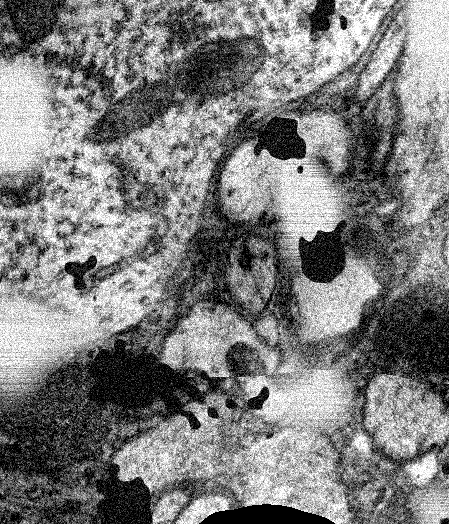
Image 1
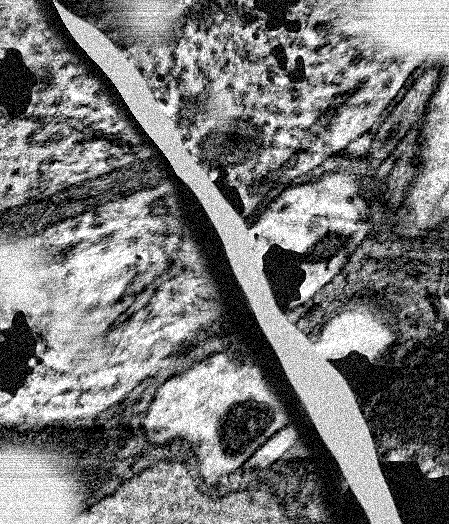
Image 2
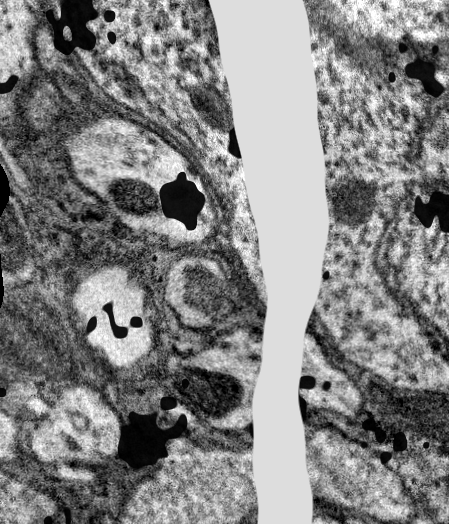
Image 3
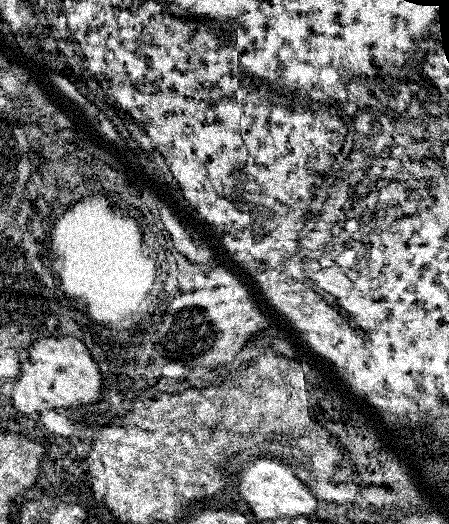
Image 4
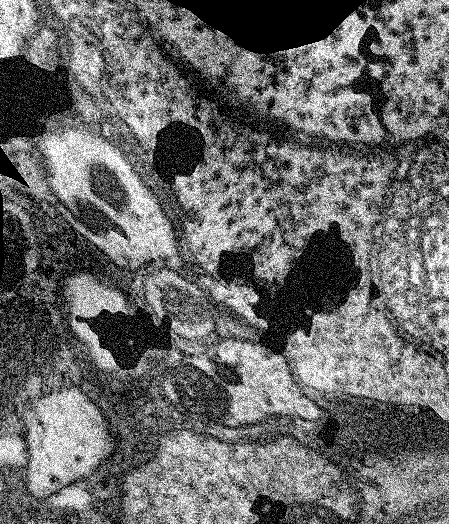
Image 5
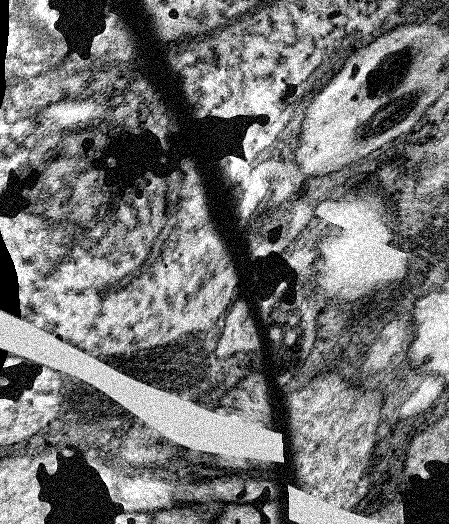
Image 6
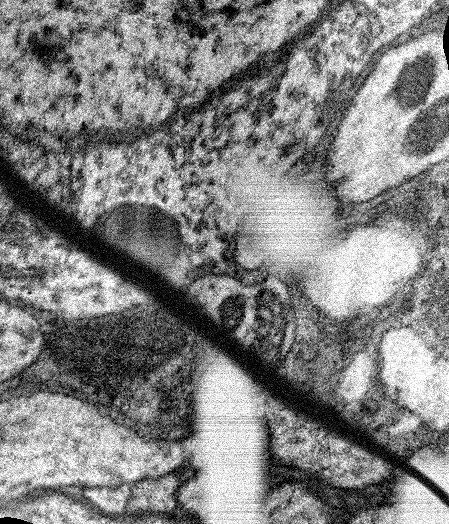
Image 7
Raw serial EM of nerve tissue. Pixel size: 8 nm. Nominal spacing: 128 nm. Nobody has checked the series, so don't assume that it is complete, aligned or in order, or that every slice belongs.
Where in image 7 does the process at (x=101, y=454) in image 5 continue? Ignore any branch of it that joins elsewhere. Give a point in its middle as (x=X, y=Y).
(x=414, y=378)

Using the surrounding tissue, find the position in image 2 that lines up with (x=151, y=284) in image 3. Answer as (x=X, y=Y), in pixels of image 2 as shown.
(x=309, y=324)

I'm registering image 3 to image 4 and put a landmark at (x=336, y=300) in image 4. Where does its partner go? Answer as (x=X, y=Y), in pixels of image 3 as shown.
(x=423, y=296)

